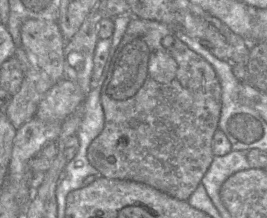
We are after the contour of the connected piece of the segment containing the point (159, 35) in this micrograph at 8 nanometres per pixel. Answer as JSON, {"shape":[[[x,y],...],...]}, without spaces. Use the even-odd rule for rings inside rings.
{"shape":[[[132,17],[114,53],[101,87],[104,128],[91,142],[87,158],[103,177],[149,185],[187,201],[213,161],[212,141],[218,128],[221,85],[210,63],[191,50],[162,22]]]}

